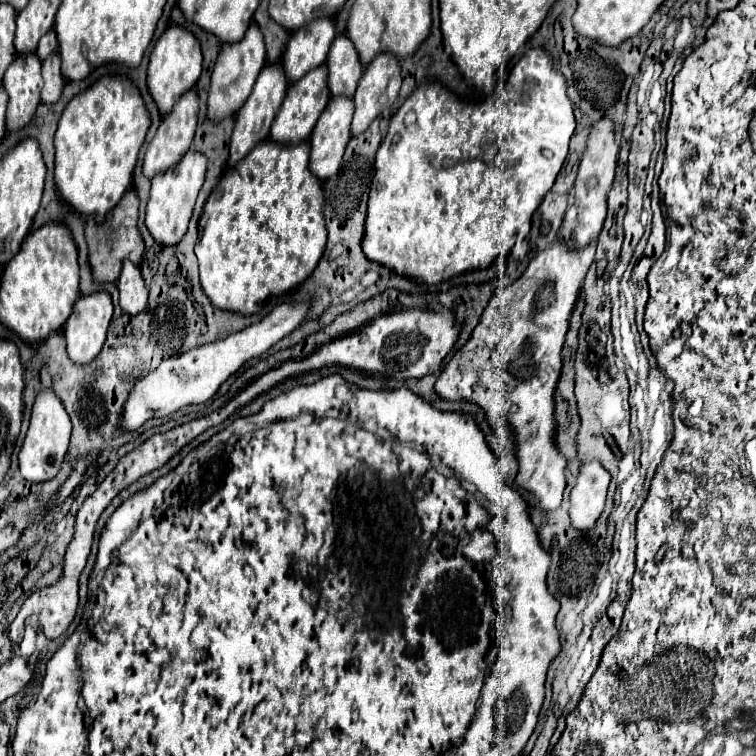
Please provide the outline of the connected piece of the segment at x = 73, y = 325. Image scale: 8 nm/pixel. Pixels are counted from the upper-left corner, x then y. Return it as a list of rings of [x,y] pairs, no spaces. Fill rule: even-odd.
[[[108,293],[84,295],[76,301],[74,311],[64,327],[68,355],[74,363],[90,363],[104,345],[112,319],[112,301]]]

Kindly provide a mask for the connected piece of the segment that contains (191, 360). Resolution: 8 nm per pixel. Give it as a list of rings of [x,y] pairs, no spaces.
[[[278,305],[274,307],[264,319],[258,323],[252,323],[250,327],[230,333],[224,339],[198,345],[186,353],[162,359],[160,365],[150,369],[146,375],[138,377],[130,389],[128,399],[122,405],[120,413],[120,429],[136,431],[140,425],[144,425],[152,417],[166,417],[186,405],[192,403],[204,403],[208,401],[218,387],[236,373],[248,359],[260,357],[266,349],[270,349],[274,343],[278,343],[284,335],[294,331],[308,313],[310,305]]]

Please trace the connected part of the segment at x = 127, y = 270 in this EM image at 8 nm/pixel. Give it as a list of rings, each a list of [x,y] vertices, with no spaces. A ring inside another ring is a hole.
[[[124,261],[122,275],[118,279],[118,289],[120,289],[120,307],[124,313],[136,315],[140,311],[138,307],[146,307],[148,287],[144,285],[140,269],[130,261]]]

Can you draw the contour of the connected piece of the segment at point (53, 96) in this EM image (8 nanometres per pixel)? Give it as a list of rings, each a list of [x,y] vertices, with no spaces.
[[[52,53],[48,59],[42,61],[42,77],[44,77],[44,87],[42,87],[42,103],[46,105],[52,105],[60,99],[60,93],[62,93],[62,87],[66,83],[66,79],[62,77],[62,71],[60,71],[60,57],[58,53]]]

